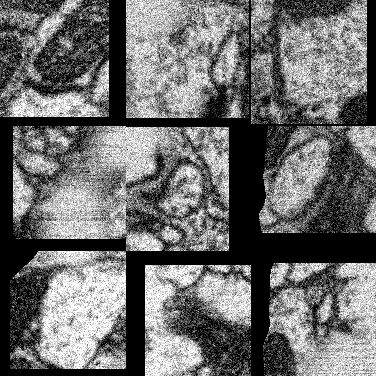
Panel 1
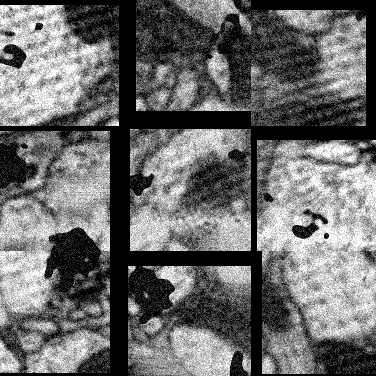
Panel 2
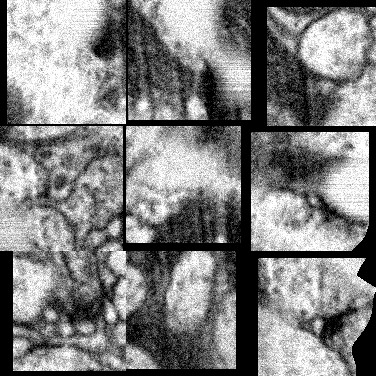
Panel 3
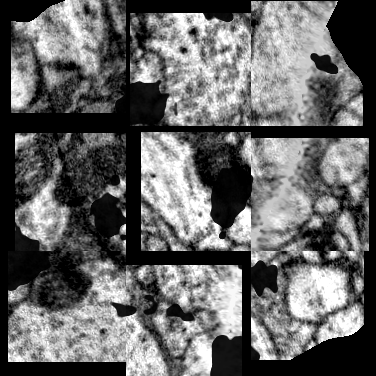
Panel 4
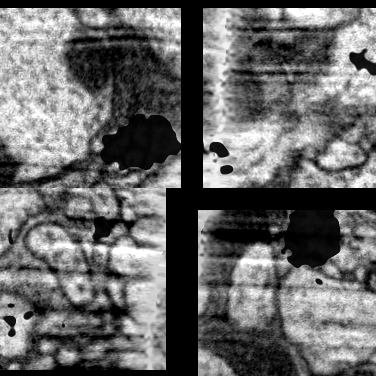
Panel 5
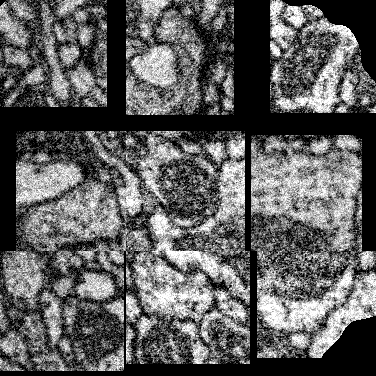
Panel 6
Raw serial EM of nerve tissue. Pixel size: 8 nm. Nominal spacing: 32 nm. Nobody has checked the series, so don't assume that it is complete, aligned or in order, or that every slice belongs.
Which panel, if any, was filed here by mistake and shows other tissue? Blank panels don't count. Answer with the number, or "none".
6

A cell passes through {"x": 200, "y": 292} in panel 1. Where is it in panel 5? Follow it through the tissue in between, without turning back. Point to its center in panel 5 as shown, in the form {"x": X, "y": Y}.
{"x": 152, "y": 230}

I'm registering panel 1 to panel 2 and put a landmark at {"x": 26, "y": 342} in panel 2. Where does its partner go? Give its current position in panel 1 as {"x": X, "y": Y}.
{"x": 315, "y": 290}

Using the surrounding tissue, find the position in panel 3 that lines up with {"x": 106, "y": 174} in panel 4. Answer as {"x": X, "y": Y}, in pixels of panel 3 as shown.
{"x": 215, "y": 112}

